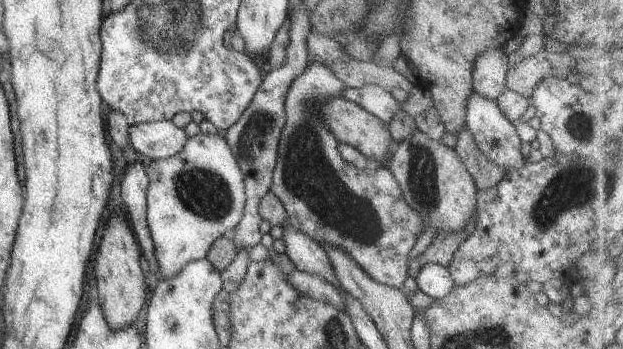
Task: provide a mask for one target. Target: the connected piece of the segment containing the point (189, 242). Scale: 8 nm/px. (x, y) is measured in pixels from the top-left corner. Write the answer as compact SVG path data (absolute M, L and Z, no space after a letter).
M201 132L188 137L185 145L171 157L146 161L145 166L149 178L145 196L146 222L153 242L155 273L157 280L161 281L172 278L186 263L204 259L213 240L230 233L238 224L246 200L243 185L245 176L224 137Z

